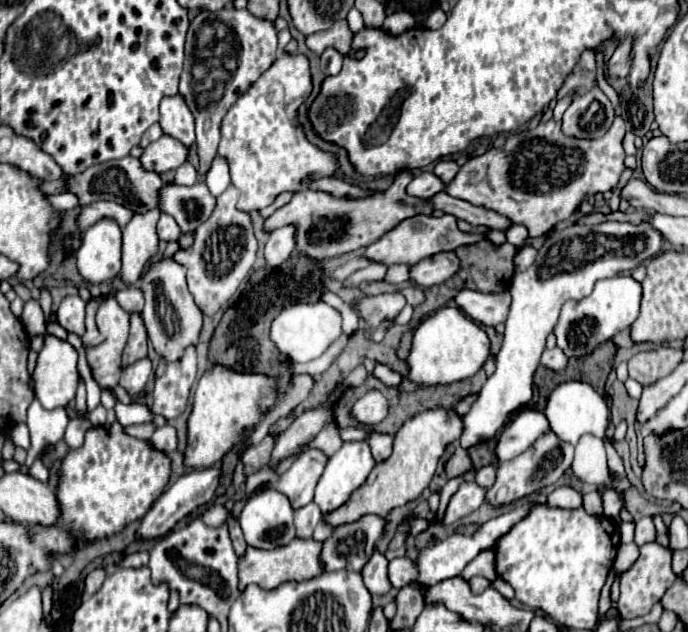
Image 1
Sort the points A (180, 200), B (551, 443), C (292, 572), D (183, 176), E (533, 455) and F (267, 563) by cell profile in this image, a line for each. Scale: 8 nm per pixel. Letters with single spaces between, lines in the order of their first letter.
A
B E
C F
D

